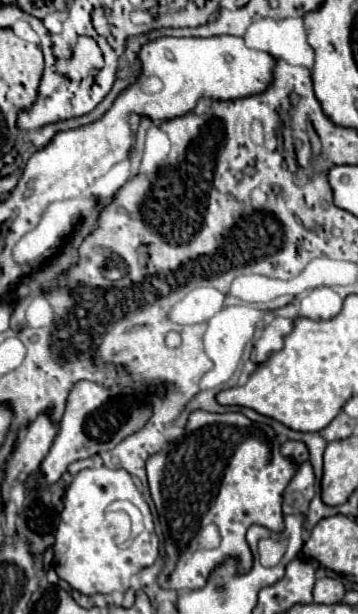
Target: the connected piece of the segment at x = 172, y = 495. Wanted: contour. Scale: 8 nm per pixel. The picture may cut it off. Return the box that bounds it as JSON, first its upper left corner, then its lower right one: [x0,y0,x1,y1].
[147,411,297,591]

